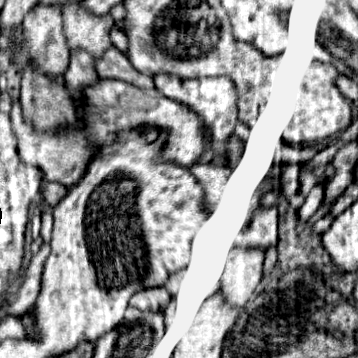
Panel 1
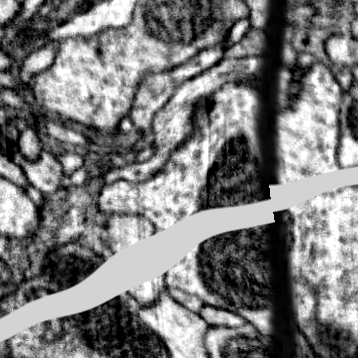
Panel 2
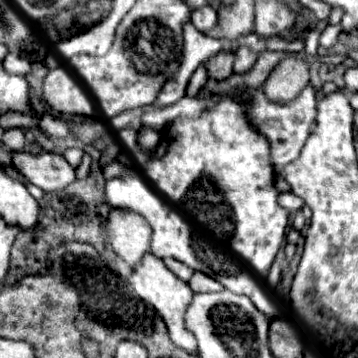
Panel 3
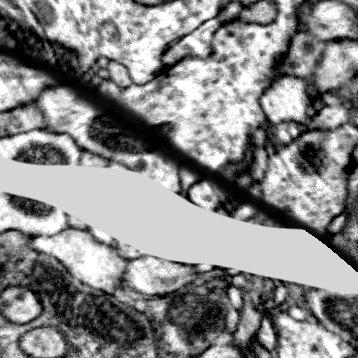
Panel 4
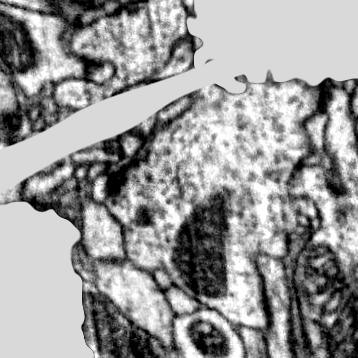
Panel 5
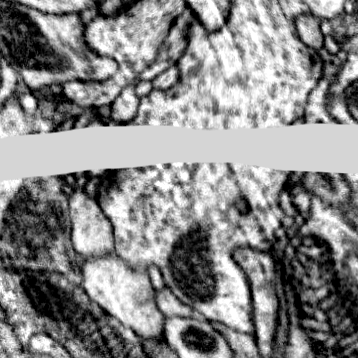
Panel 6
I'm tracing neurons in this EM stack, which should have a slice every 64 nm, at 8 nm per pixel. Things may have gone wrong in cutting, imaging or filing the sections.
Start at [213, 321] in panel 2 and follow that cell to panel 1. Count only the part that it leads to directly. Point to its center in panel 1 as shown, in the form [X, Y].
[153, 301]

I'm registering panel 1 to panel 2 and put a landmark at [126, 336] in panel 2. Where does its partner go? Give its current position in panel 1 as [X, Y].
[260, 328]

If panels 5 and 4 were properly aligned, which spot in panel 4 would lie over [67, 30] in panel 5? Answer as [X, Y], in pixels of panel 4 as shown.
[335, 233]

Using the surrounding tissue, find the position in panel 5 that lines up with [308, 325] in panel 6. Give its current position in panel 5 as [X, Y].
[313, 323]

